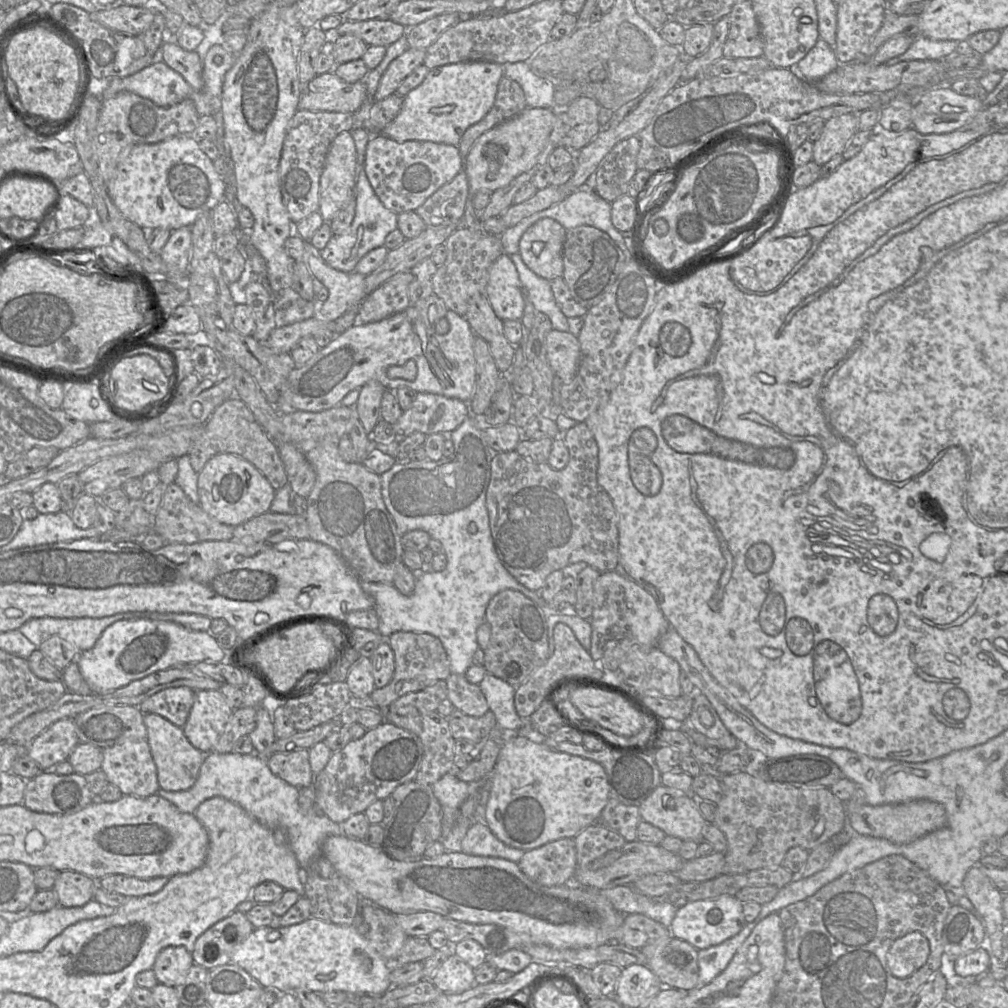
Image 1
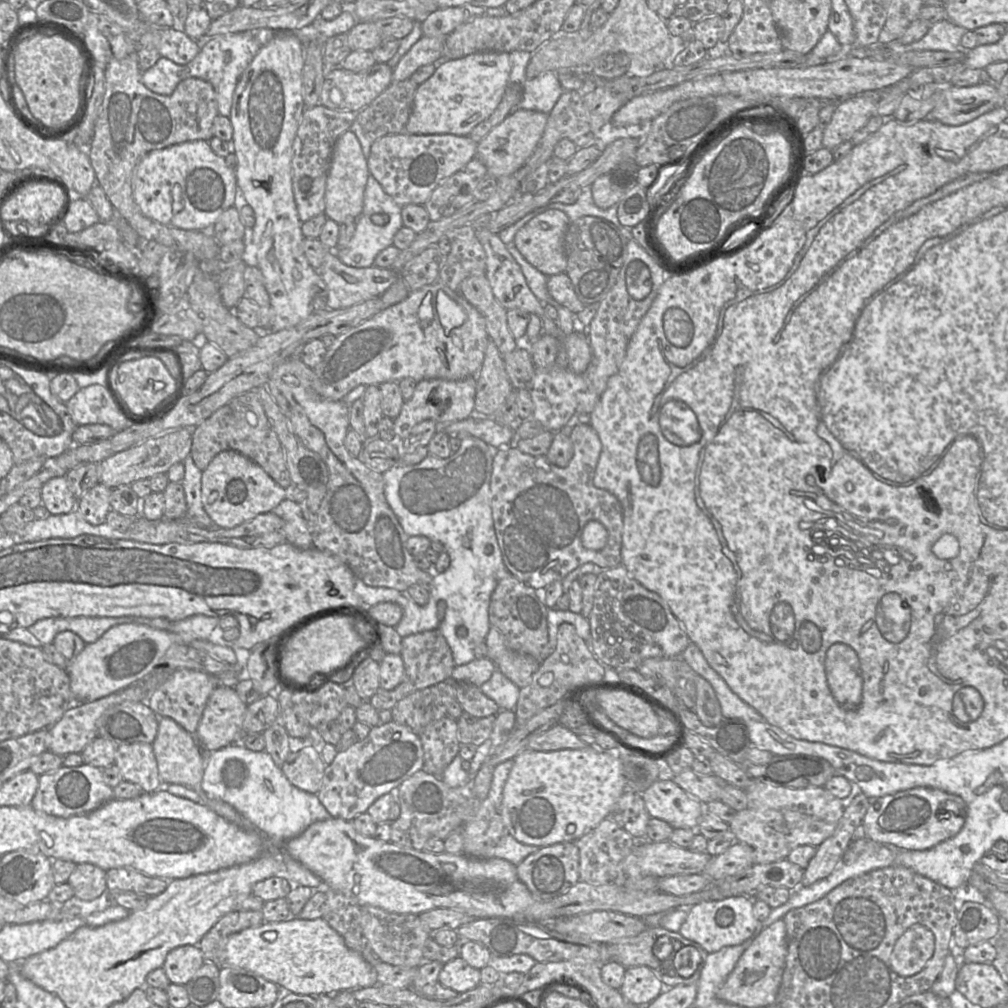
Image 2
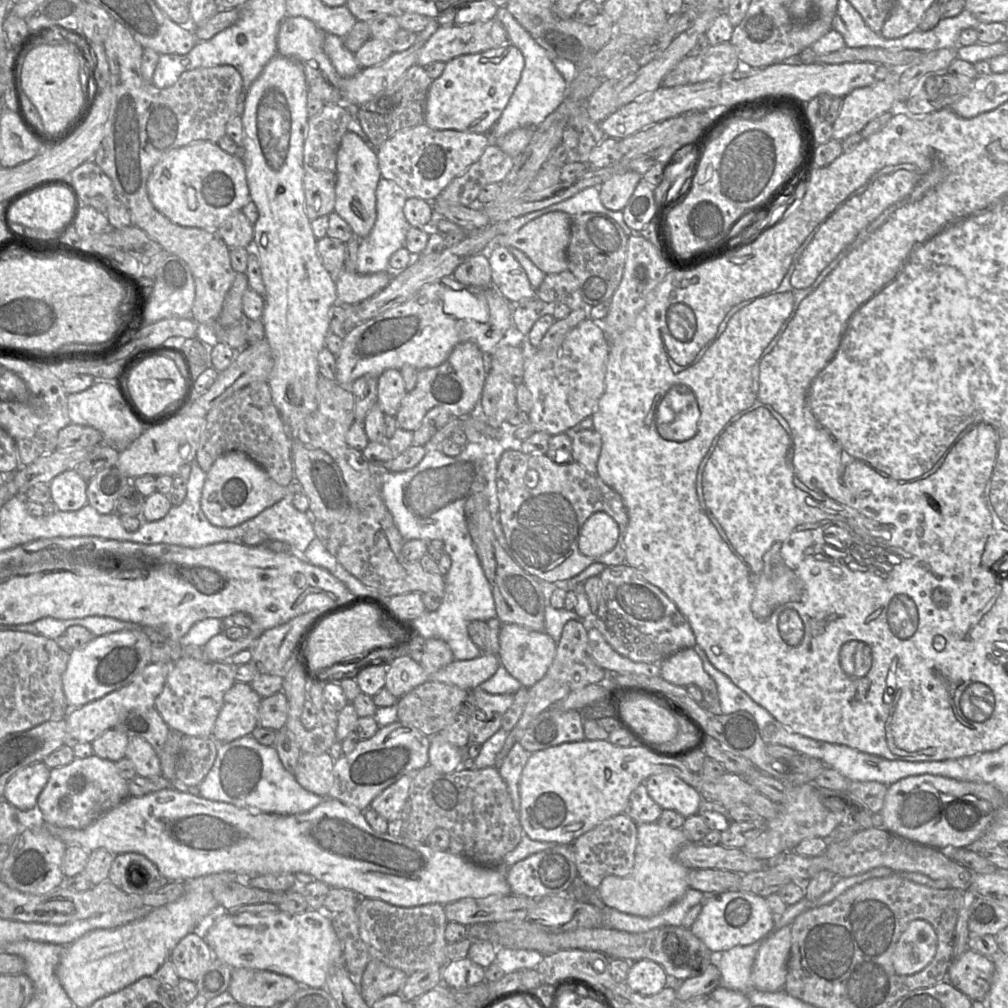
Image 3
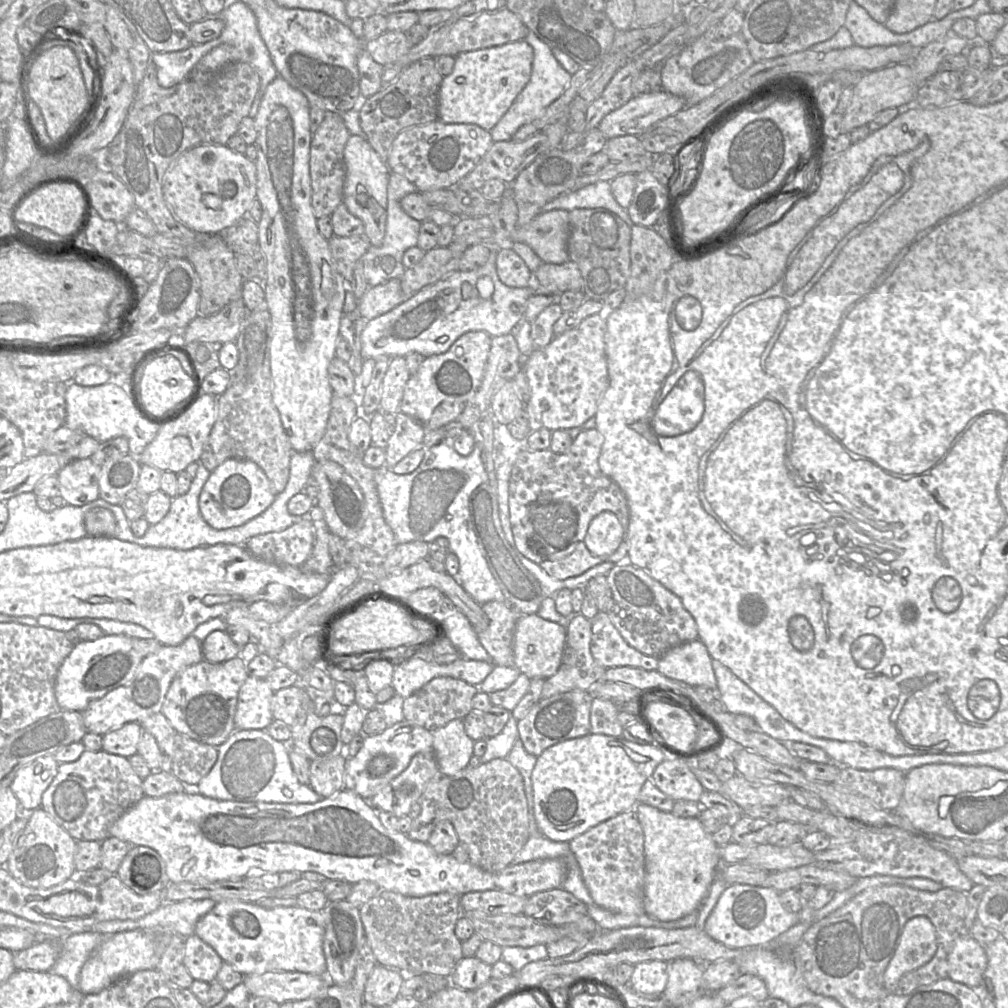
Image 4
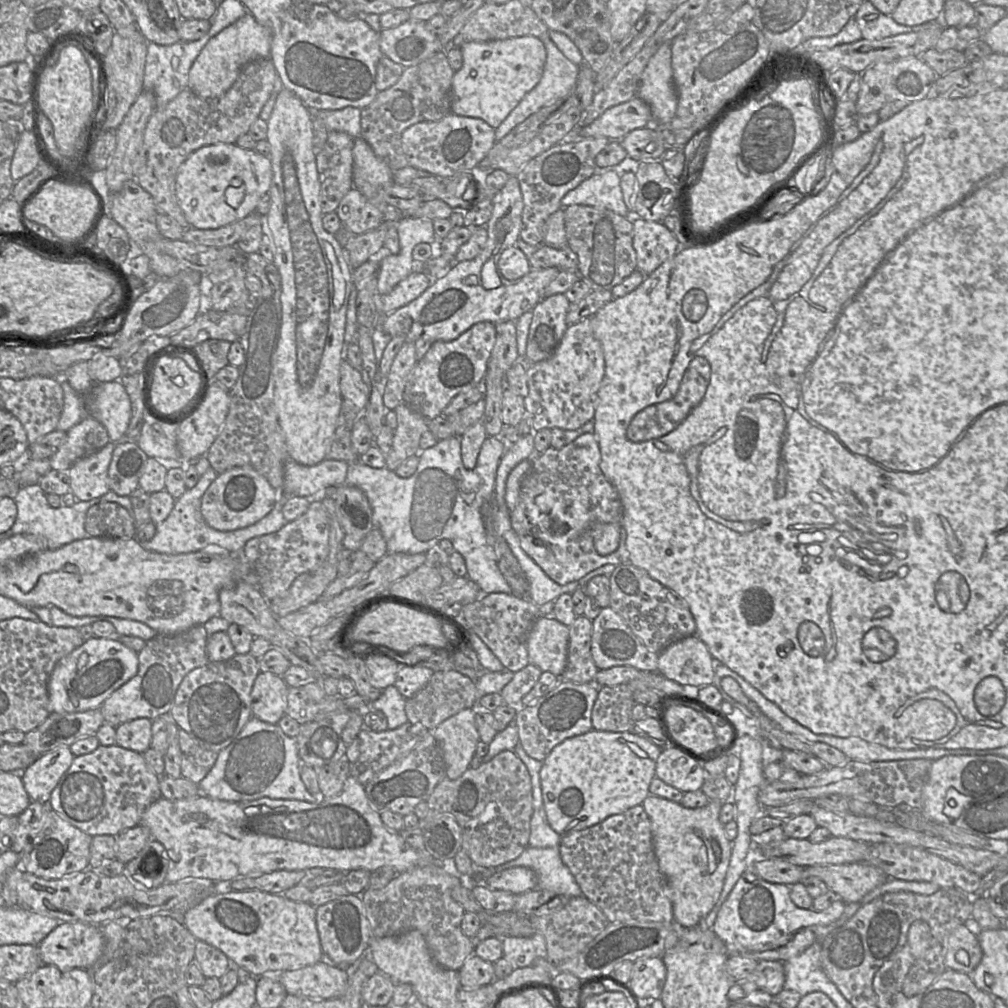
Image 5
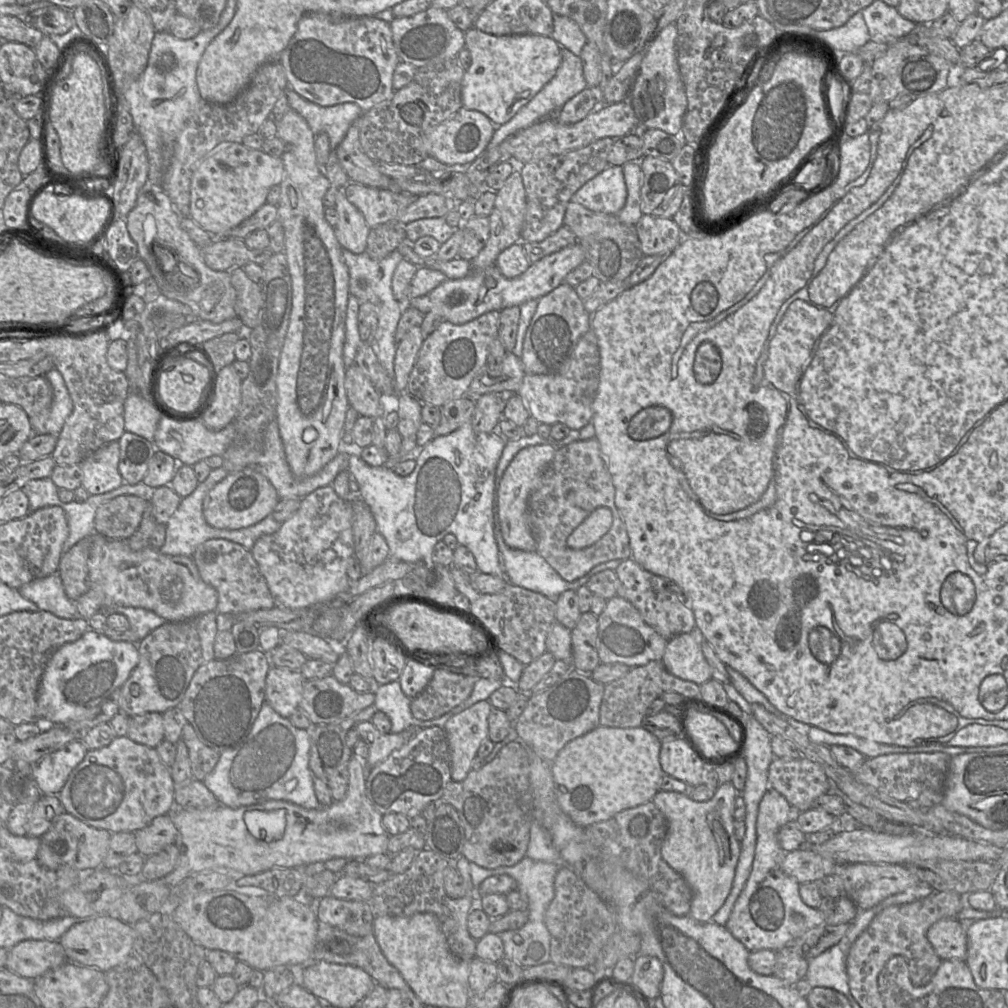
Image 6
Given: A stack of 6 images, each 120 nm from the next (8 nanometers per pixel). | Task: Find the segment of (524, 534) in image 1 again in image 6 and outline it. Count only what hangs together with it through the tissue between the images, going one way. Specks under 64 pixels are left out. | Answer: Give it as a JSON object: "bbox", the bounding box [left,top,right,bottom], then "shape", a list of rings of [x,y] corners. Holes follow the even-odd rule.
{"bbox":[529,438,631,582],"shape":[[[597,438],[578,439],[556,449],[553,459],[544,470],[540,487],[530,497],[529,523],[536,539],[536,552],[568,582],[585,576],[601,563],[631,558],[626,526],[615,504],[615,488]],[[599,507],[611,510],[613,522],[609,531],[587,548],[568,547],[570,534]]]}

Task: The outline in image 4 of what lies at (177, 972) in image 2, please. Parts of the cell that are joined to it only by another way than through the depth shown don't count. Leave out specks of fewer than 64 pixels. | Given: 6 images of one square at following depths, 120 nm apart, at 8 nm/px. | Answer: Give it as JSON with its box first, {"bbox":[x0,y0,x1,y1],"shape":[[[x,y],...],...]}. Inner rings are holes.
{"bbox":[183,934,222,983],"shape":[[[196,934],[185,938],[183,965],[194,980],[212,983],[222,964],[218,953]]]}

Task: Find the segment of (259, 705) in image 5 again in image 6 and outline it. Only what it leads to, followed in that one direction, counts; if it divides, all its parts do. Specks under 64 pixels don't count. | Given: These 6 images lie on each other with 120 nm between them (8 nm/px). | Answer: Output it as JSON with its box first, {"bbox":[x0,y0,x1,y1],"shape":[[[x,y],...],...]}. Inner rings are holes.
{"bbox":[265,667,306,718],"shape":[[[271,667],[266,677],[265,701],[282,717],[289,718],[299,708],[306,679],[299,670]]]}

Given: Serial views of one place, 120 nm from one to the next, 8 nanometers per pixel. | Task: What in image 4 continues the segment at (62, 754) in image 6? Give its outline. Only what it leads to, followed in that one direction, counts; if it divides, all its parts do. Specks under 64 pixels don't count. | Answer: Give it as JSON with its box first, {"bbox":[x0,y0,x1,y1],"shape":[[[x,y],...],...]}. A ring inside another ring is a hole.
{"bbox":[10,755,58,812],"shape":[[[46,755],[22,767],[10,784],[21,809],[26,812],[41,807],[42,795],[58,772],[54,755]]]}

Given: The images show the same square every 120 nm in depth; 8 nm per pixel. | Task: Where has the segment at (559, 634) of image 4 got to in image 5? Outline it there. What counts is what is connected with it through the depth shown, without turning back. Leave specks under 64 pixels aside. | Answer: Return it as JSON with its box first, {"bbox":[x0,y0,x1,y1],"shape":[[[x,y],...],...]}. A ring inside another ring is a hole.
{"bbox":[528,616,569,677],"shape":[[[540,616],[528,636],[529,664],[560,677],[567,663],[569,627],[552,616]]]}

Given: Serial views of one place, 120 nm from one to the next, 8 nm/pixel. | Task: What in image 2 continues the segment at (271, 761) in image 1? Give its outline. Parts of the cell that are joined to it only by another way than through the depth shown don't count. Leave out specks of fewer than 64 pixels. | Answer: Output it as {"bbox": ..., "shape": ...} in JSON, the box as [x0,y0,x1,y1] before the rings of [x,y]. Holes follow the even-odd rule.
{"bbox":[280,745,326,794],"shape":[[[307,745],[291,752],[280,767],[289,782],[295,787],[317,794],[322,785],[326,764],[317,745]]]}

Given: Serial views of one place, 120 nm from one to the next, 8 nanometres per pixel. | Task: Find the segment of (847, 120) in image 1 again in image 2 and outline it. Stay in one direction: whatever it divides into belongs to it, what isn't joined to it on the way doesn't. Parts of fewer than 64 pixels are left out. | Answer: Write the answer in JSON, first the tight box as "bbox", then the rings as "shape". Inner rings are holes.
{"bbox":[822,91,879,150],"shape":[[[867,91],[837,102],[828,125],[823,130],[822,146],[829,150],[851,140],[853,135],[876,114],[879,91]]]}

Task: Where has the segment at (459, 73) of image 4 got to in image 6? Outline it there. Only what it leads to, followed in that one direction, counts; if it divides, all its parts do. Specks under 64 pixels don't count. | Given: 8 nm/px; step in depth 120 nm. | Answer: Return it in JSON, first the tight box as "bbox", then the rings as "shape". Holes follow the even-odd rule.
{"bbox":[462,27,562,126],"shape":[[[475,27],[465,32],[471,65],[462,80],[462,106],[487,116],[495,126],[507,123],[556,74],[562,62],[560,44],[550,36],[496,36]]]}

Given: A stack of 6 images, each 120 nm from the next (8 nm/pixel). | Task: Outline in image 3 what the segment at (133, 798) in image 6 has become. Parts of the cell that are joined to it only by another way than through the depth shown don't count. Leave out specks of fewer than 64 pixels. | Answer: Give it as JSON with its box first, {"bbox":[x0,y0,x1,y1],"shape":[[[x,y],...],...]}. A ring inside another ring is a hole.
{"bbox":[38,754,130,829],"shape":[[[93,754],[51,769],[48,782],[38,796],[38,817],[59,827],[83,829],[89,826],[130,796],[128,780],[119,774],[115,763]]]}

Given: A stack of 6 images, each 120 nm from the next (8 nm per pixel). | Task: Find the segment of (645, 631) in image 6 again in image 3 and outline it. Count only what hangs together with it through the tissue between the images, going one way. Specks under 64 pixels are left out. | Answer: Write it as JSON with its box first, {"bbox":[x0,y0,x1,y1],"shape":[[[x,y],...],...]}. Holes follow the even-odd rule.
{"bbox":[588,627,661,677],"shape":[[[596,627],[588,631],[588,654],[605,670],[648,677],[658,677],[661,674],[657,663],[636,662],[619,654]]]}

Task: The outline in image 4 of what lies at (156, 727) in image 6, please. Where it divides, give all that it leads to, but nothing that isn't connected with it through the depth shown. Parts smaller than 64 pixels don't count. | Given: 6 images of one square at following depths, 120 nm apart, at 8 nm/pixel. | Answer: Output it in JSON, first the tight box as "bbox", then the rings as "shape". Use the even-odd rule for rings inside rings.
{"bbox":[102,722,143,757],"shape":[[[129,722],[102,736],[102,750],[124,757],[137,753],[143,729],[140,722]]]}

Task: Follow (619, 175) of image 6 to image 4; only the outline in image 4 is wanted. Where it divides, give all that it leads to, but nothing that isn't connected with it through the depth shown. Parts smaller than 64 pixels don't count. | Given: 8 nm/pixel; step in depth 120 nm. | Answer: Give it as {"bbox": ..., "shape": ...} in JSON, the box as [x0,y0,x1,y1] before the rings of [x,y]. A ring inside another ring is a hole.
{"bbox":[543,181,634,226],"shape":[[[598,181],[581,189],[559,195],[543,207],[543,212],[553,209],[571,211],[576,208],[606,208],[618,215],[628,226],[634,225],[627,209],[615,200],[610,181]]]}

